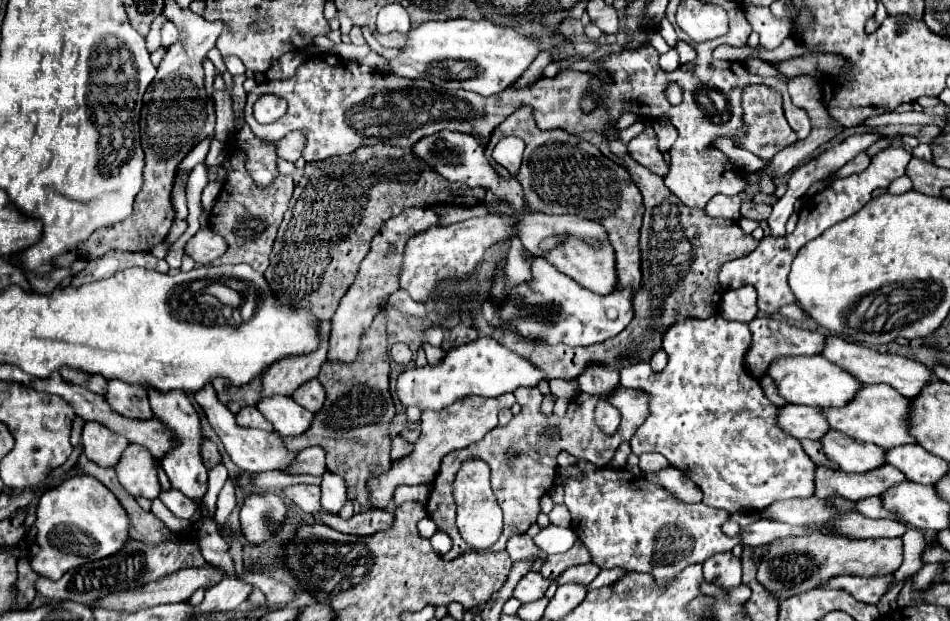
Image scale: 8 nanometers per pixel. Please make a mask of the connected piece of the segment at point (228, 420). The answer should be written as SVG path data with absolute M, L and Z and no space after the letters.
M206 383L200 391L194 393L196 403L204 409L212 429L216 431L216 435L220 437L220 441L224 443L226 453L230 455L230 459L244 471L280 471L286 469L292 461L294 461L294 453L288 453L288 449L282 445L282 441L270 433L270 431L262 431L262 429L252 429L252 427L240 427L236 423L236 415L232 411L228 411L228 407L224 407L224 403L220 403L212 383Z

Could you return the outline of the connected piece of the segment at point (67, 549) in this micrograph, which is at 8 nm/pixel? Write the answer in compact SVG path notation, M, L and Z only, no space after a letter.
M74 475L44 491L36 503L34 537L28 545L32 569L48 579L60 579L80 563L114 555L128 539L128 515L116 497L90 475Z

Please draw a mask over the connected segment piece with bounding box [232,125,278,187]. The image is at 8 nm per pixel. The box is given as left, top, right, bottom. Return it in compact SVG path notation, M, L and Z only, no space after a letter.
M248 125L234 133L232 149L246 155L246 171L258 187L272 187L278 177L278 155L272 141L258 139Z

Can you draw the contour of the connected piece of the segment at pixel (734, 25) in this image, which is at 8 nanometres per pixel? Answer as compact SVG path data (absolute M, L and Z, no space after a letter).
M740 7L737 19L729 19L729 27L730 30L726 35L722 35L722 37L716 37L715 39L712 39L712 41L702 43L702 45L708 45L708 49L706 49L706 51L708 51L710 55L712 55L712 49L714 49L716 45L729 44L736 47L746 45L748 35L750 35L750 31L752 31L752 29L750 29L750 23L748 23L747 19L745 21L745 14Z

